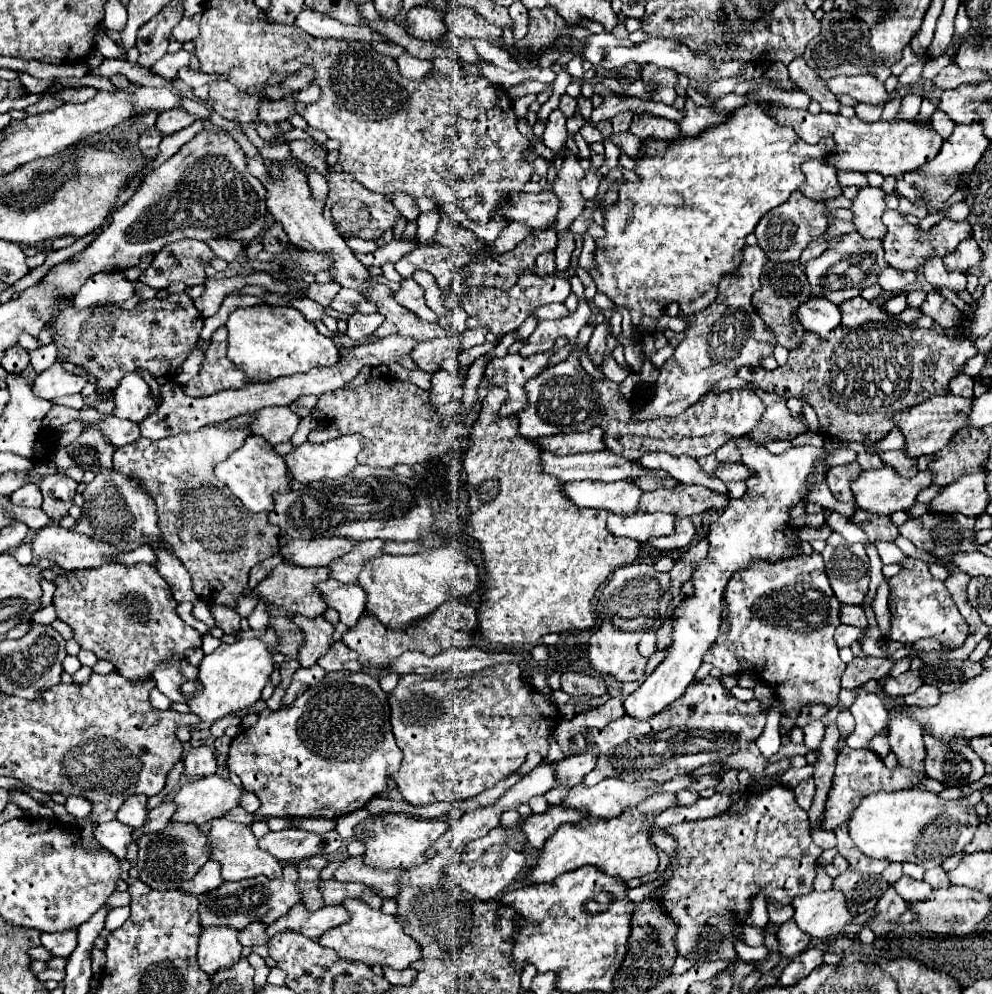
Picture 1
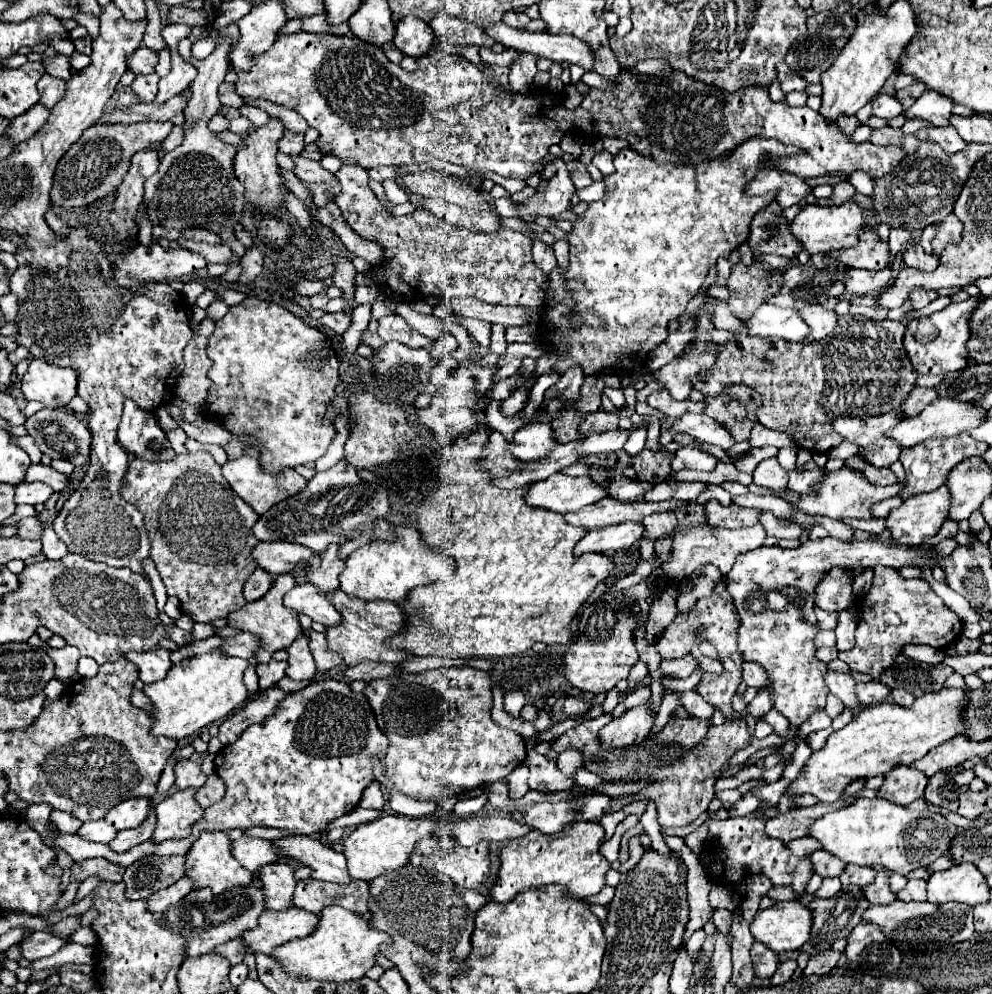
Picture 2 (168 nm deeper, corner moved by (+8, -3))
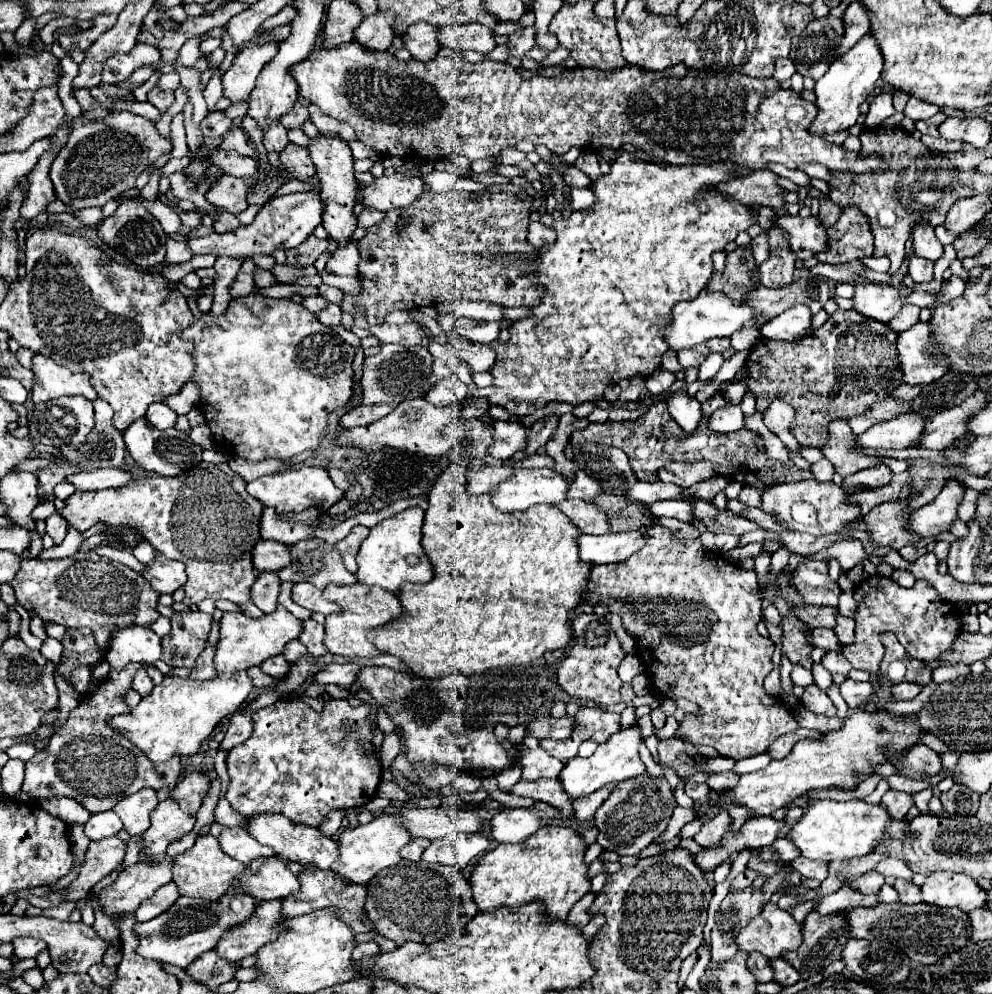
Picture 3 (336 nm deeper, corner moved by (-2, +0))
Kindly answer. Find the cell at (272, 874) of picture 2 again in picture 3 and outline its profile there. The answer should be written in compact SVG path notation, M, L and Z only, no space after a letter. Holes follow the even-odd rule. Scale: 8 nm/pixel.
M279 857L257 859L249 863L247 871L239 879L239 885L257 901L285 899L297 893L297 889L301 887L299 879L289 871L287 863Z

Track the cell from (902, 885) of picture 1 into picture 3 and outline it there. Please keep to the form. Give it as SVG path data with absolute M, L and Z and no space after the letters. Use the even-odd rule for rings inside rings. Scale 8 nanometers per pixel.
M843 885L839 891L827 895L821 899L817 907L819 913L835 913L835 911L843 911L847 907L873 907L879 905L879 895L865 895L865 893L857 893L855 889L849 889L849 885Z

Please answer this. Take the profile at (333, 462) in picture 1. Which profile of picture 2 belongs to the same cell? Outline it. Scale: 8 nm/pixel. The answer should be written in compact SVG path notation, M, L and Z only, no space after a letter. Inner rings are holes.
M253 296L245 298L237 306L231 306L229 312L215 322L215 330L207 342L207 356L211 358L213 366L207 372L211 386L203 412L205 416L215 418L235 436L223 446L229 460L235 460L243 454L247 444L239 442L237 436L245 434L257 440L255 448L261 452L261 464L267 472L279 472L283 468L315 462L327 452L327 446L335 436L333 422L337 410L329 410L329 406L333 404L335 386L339 384L339 360L323 332L307 326L289 310Z

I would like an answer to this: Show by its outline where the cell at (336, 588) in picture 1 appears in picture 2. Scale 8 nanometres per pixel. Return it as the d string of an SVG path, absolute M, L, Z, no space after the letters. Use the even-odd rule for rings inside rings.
M299 584L293 586L285 594L285 606L299 612L307 614L311 620L321 622L323 626L335 626L341 622L341 614L335 610L335 606L325 600L313 584Z

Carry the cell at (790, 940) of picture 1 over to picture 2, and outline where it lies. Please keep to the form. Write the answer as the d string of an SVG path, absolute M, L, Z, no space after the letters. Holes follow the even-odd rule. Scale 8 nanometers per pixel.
M755 942L751 948L751 960L753 960L753 972L759 978L771 978L779 964L779 956L775 956L775 952L769 952L769 948L759 942Z

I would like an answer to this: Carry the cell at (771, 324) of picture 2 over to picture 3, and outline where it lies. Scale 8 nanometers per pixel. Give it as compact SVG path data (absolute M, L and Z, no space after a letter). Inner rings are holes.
M703 291L693 301L681 301L673 307L671 323L665 329L665 337L667 337L667 345L673 351L679 351L679 349L687 349L687 347L705 343L713 337L731 337L735 331L749 329L749 327L761 331L761 325L763 323L757 321L757 317L755 317L753 309L749 309L749 305L735 305L733 301L723 297L723 293Z

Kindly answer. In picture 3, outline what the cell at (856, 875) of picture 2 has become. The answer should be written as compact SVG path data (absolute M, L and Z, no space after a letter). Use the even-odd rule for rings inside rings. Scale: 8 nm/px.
M873 869L873 871L863 873L861 877L853 879L849 885L851 885L851 889L857 889L861 893L879 893L883 883L885 883L885 877Z

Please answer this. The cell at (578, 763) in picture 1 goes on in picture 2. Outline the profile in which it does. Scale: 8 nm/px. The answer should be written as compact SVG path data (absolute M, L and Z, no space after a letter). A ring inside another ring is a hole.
M530 750L526 766L531 772L527 780L531 790L549 794L557 790L571 790L575 786L575 780L567 780L567 776L557 770L556 759L548 760L544 755Z

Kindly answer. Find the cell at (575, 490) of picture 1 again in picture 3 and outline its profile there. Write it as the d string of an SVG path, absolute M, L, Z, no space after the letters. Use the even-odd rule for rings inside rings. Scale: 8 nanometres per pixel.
M517 469L513 477L499 483L497 489L493 491L493 505L501 511L527 511L537 503L557 505L567 499L567 493L569 481L565 481L565 477L561 477L553 469Z

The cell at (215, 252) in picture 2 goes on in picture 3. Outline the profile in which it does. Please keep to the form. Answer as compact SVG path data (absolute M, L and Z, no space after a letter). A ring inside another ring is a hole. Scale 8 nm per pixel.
M159 199L155 201L155 203L147 203L147 201L143 201L143 205L159 219L159 223L161 223L161 227L163 227L163 231L167 233L167 235L171 235L171 233L181 233L181 221L179 221L179 215L169 207L169 205L165 205L165 203L161 203Z

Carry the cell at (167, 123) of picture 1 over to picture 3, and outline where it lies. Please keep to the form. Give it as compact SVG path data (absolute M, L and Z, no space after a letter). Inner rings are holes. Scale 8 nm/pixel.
M113 111L111 115L107 115L105 119L97 119L93 123L85 123L85 121L75 121L71 127L71 135L67 145L59 151L59 155L55 157L49 177L55 185L55 195L57 199L61 199L65 205L73 207L73 209L81 209L81 207L103 207L111 197L131 189L135 185L135 179L141 171L145 171L159 155L169 153L173 149L171 139L163 137L155 123L151 119L133 115L129 111Z

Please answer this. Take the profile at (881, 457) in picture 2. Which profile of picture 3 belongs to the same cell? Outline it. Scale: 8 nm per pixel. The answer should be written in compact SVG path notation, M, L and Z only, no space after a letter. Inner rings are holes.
M847 417L831 421L829 439L821 451L835 465L835 471L841 473L843 477L853 475L869 465L885 463L889 459L889 457L881 457L881 455L863 453L863 447L857 445L857 435L849 429Z

